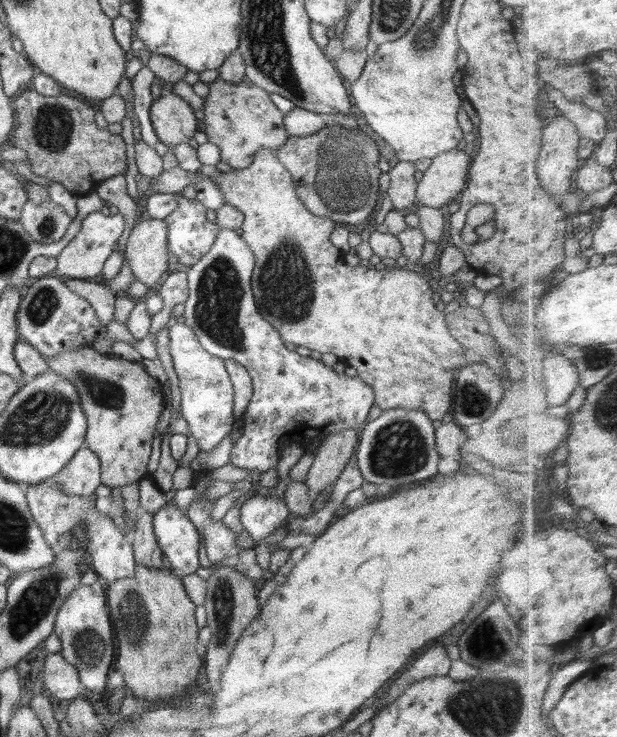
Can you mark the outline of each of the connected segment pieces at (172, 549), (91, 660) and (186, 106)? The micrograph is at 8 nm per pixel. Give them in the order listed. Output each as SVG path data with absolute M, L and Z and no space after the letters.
M166 504L154 514L154 535L170 566L182 575L194 574L200 563L200 536L192 521L174 504Z
M99 582L78 585L60 605L54 622L54 634L58 635L62 643L62 650L59 653L62 659L74 666L80 682L87 691L103 694L107 688L110 664L114 662L113 628L105 589Z
M165 90L157 100L154 99L150 118L158 140L170 148L188 143L199 121L192 106L173 90Z

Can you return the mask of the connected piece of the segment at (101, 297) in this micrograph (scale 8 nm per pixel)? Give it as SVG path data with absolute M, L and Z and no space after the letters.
M64 278L64 282L75 294L82 296L94 307L96 315L102 324L108 325L114 319L115 294L112 294L107 284L96 284L86 279Z

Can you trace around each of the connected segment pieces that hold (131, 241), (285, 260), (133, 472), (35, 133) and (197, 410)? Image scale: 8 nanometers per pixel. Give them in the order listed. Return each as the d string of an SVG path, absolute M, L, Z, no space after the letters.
M143 217L130 232L123 256L136 279L149 288L168 272L168 253L165 223Z
M260 150L245 170L221 172L212 180L222 190L226 204L244 214L241 237L255 256L251 290L258 314L278 330L284 342L321 354L332 352L341 367L356 368L358 378L372 388L374 404L382 410L420 409L430 420L441 420L447 412L452 412L455 378L467 365L465 349L450 334L445 316L436 310L431 285L424 276L395 266L382 270L362 265L350 267L342 250L329 239L337 224L330 218L312 215L303 206L290 174L270 150Z
M90 346L44 357L50 370L67 377L78 389L87 418L84 446L99 458L101 484L113 489L139 482L147 474L155 429L164 410L160 381L150 376L141 363L117 355L100 354Z
M26 88L12 99L12 107L16 122L12 142L28 153L34 174L60 182L77 197L95 190L104 180L127 174L127 150L122 135L99 128L94 122L95 109L86 101L61 93L42 96Z
M176 323L168 332L169 352L180 388L182 416L186 419L189 435L196 440L200 451L210 452L231 434L235 422L233 386L225 367L225 359L206 352L186 323Z

